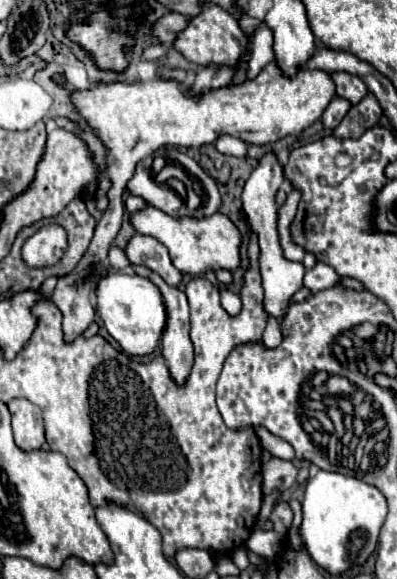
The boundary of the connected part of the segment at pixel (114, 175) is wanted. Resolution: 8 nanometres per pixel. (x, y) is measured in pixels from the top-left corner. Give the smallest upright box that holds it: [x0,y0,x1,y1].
[53,63,335,341]

